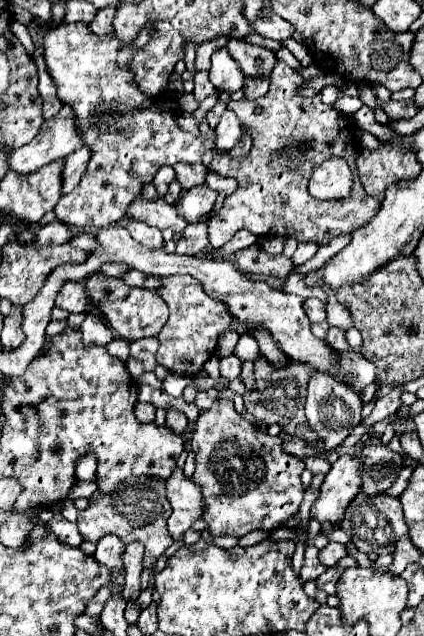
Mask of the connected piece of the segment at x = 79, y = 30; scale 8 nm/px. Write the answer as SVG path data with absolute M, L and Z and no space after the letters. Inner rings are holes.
M63 23L45 31L43 49L45 49L43 59L45 59L47 71L53 83L57 85L57 97L61 99L61 103L67 103L73 107L77 115L75 121L81 131L81 139L93 151L81 183L75 187L75 191L63 195L53 209L57 219L61 219L63 223L77 229L105 229L107 225L117 223L125 215L133 197L139 195L145 183L153 181L155 173L163 165L175 165L179 161L197 163L201 161L207 149L213 149L213 141L209 137L181 131L179 125L175 123L175 113L161 111L159 99L143 95L137 89L133 75L127 69L117 67L119 39L115 35L97 37L97 35L91 35L85 23Z

